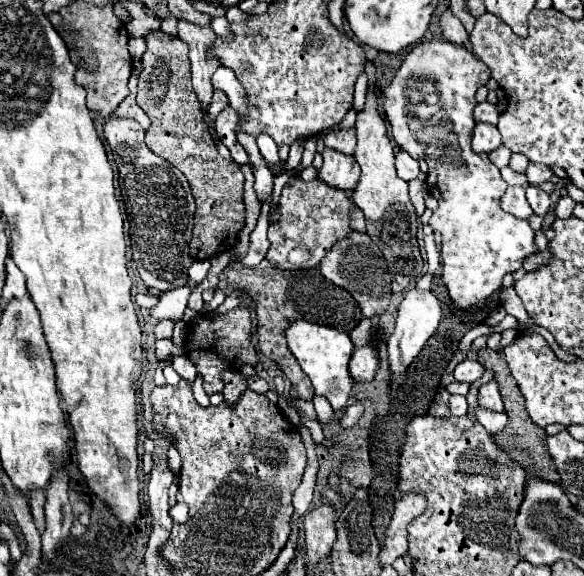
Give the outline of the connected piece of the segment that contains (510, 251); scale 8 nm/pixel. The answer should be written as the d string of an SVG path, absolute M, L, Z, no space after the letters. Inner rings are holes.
M423 41L409 51L399 71L395 73L393 81L383 93L385 95L383 111L391 125L391 137L413 159L417 161L427 159L429 165L425 183L429 193L439 203L437 209L433 211L433 217L429 219L429 225L433 231L441 233L443 283L451 299L451 311L483 309L487 299L497 289L501 289L503 277L507 273L517 271L529 255L539 253L535 245L535 231L529 227L529 223L505 213L499 207L499 199L507 189L507 183L503 181L499 169L489 161L487 155L477 155L471 151L471 133L475 127L473 109L477 105L475 93L489 79L491 79L489 67L477 61L469 49L449 41Z

